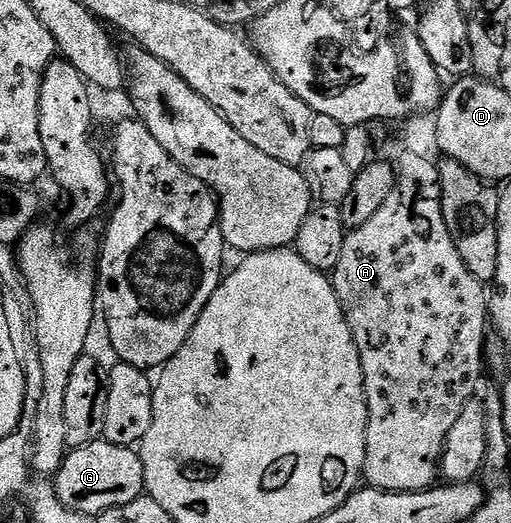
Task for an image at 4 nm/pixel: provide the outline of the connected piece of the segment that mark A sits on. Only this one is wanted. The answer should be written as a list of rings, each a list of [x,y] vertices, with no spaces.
[[[404,154],[402,158],[403,160],[397,163],[397,178],[393,185],[393,193],[389,193],[385,205],[381,205],[381,209],[373,213],[370,221],[348,230],[345,245],[341,248],[341,258],[338,259],[333,272],[335,292],[347,318],[349,329],[353,333],[353,341],[357,345],[357,353],[363,366],[363,388],[367,398],[363,479],[378,491],[426,491],[436,486],[441,475],[439,458],[443,456],[445,437],[449,437],[449,429],[453,429],[461,409],[465,409],[470,399],[476,398],[475,390],[478,389],[479,378],[483,375],[483,334],[489,331],[489,291],[484,284],[477,281],[477,277],[473,277],[473,273],[469,273],[469,269],[465,269],[465,261],[445,225],[439,168],[436,161],[425,161],[424,158],[411,154]]]

